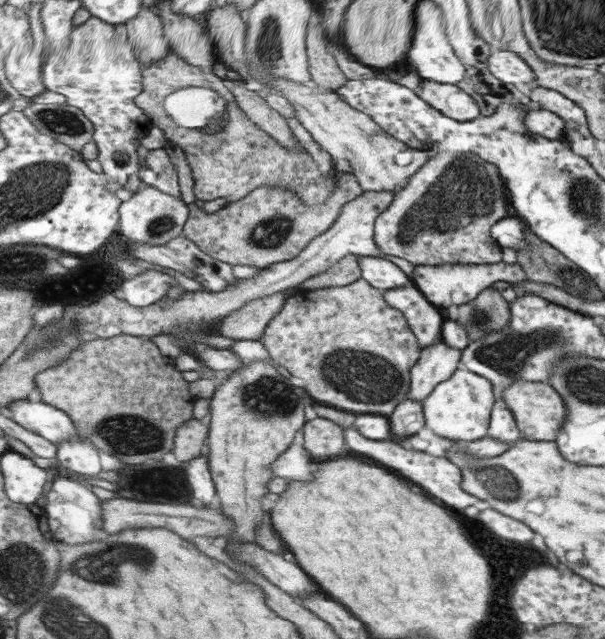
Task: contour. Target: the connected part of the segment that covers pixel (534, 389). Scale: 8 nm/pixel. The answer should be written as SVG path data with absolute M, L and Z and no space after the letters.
M514 380L502 391L502 400L506 408L515 417L516 426L523 438L531 441L553 441L564 426L564 400L548 383Z

